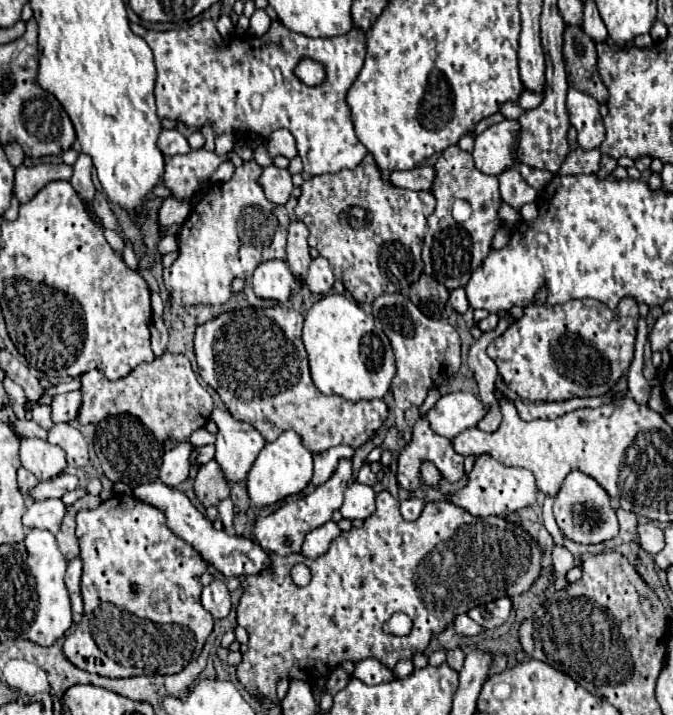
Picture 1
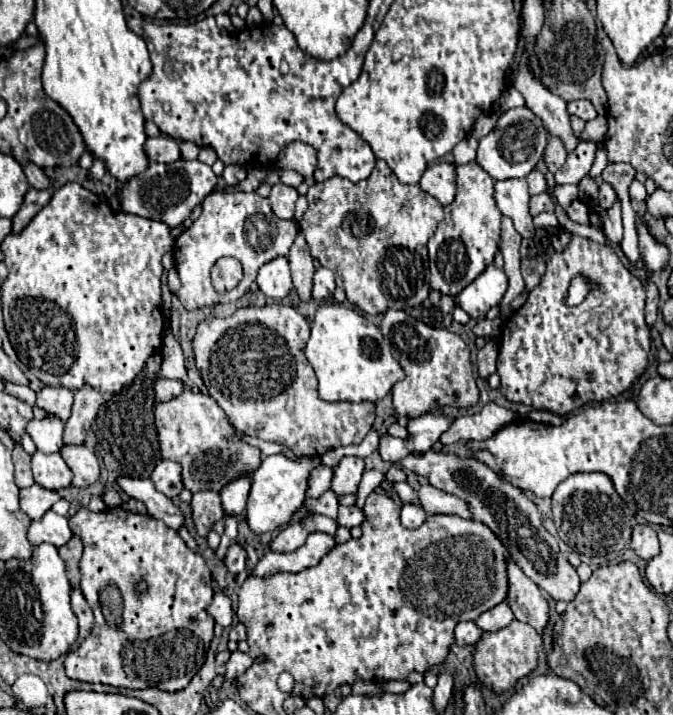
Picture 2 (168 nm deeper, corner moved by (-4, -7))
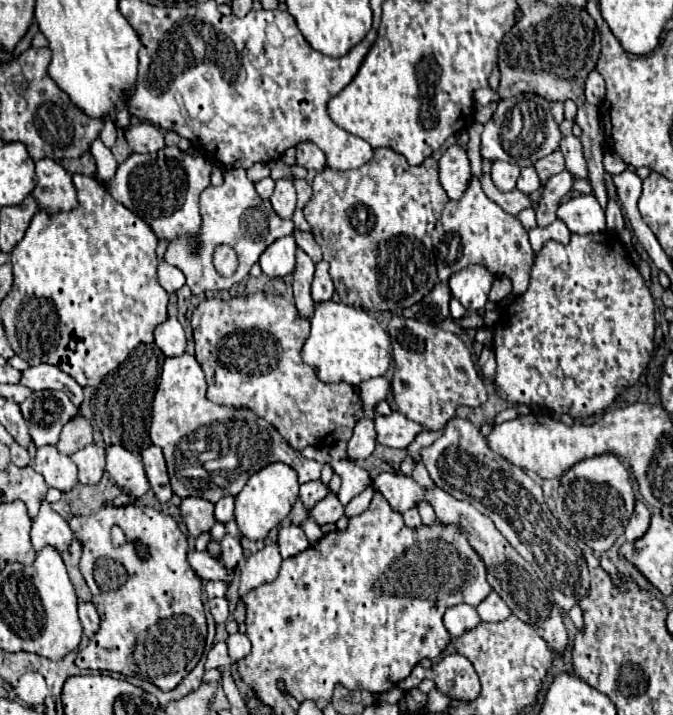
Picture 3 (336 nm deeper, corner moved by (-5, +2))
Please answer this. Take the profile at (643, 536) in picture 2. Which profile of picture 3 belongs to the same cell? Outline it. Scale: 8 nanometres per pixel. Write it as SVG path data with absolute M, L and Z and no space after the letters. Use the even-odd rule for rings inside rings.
M636 501L636 509L634 509L634 513L626 525L626 531L624 531L626 539L628 541L640 539L648 531L648 525L650 525L650 511L642 501Z

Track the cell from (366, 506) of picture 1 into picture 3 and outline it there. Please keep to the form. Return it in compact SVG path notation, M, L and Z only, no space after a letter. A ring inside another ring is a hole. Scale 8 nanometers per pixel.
M330 493L326 499L316 503L308 511L308 517L312 517L312 521L316 521L320 527L326 523L336 523L342 515L344 515L344 505L338 501L334 493Z

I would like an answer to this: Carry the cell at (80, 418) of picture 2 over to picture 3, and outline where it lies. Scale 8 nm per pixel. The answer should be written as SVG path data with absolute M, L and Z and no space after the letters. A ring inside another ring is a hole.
M78 415L70 423L64 425L56 449L60 449L60 453L64 453L64 455L72 455L72 453L76 453L76 449L82 449L90 443L92 443L92 427L90 427L88 419Z

